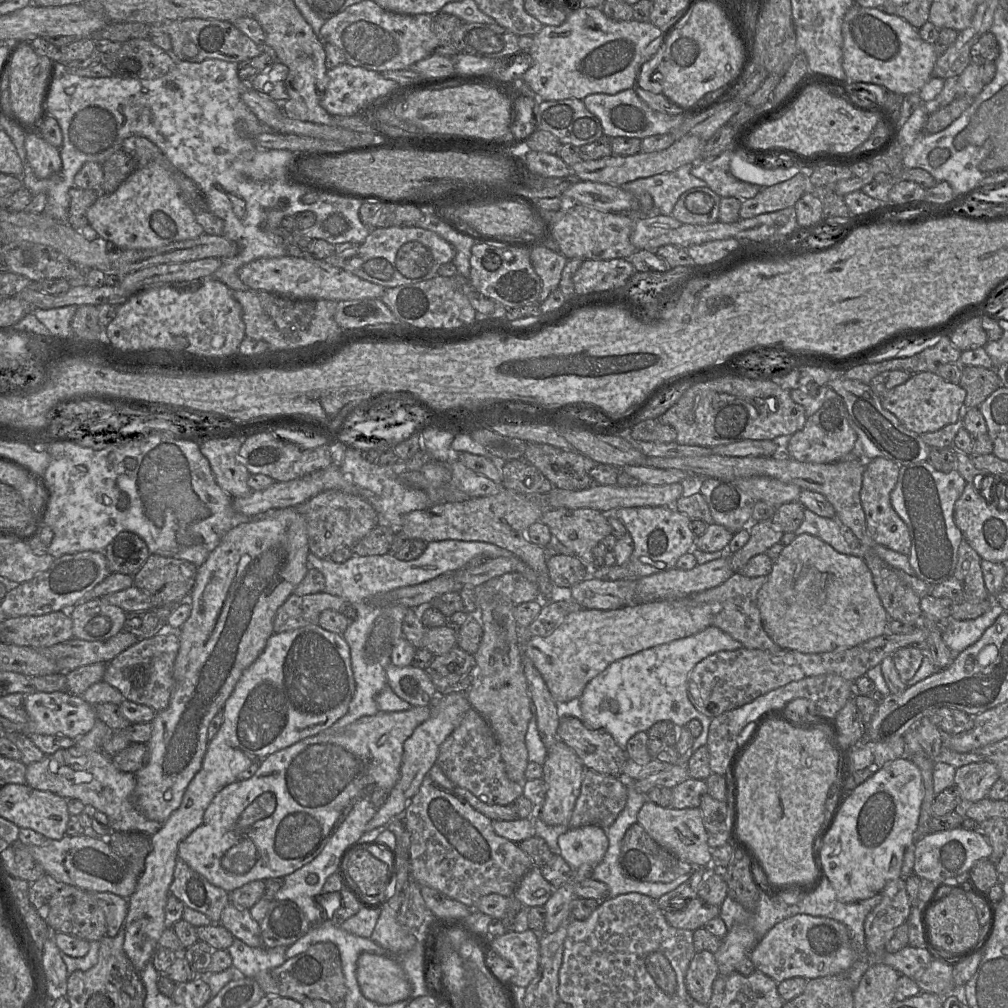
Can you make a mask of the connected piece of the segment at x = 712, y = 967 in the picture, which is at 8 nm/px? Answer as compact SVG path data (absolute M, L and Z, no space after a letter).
M698 952L691 960L685 984L691 997L700 1004L708 1005L713 994L713 984L719 976L714 953Z

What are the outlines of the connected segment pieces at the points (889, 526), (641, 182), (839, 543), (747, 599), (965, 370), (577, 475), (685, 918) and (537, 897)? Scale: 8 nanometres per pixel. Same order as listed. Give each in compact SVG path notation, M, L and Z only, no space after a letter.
M884 457L875 458L866 463L860 490L860 500L865 514L866 527L876 544L880 544L898 553L909 556L911 538L907 525L891 505L890 494L894 489L900 467Z
M687 164L675 171L639 178L620 187L631 192L637 199L640 193L648 192L654 202L654 211L670 216L680 196L695 187L707 187L707 183L692 175L693 164Z
M805 508L803 522L794 534L795 537L804 533L810 534L829 544L839 553L858 556L863 559L861 543L860 547L852 549L843 538L842 529L842 525L836 518L824 518Z
M739 572L715 588L688 595L688 599L709 604L714 612L712 626L721 629L732 638L742 643L747 649L758 649L769 652L779 652L782 648L775 644L765 632L760 612L757 607L757 594L762 585L767 581L767 576L749 578Z
M963 366L959 385L966 391L964 409L979 407L1002 386L995 369L979 366Z
M527 443L524 460L534 465L554 488L573 491L593 484L590 470L597 464L579 452L543 443Z
M696 897L689 900L683 909L664 913L672 927L695 931L704 927L708 921L719 917L720 908Z
M533 866L517 885L513 897L529 907L545 906L555 889L543 877L541 867Z

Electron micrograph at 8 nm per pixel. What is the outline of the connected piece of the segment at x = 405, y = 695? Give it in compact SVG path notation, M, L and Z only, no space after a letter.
M389 664L386 668L387 685L402 700L414 706L430 706L437 691L425 669L397 667Z

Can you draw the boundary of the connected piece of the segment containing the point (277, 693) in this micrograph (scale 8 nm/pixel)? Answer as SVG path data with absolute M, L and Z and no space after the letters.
M319 624L274 633L259 657L244 670L223 707L224 721L218 733L209 741L202 766L189 783L180 806L150 837L152 849L146 857L144 871L139 876L136 889L128 898L128 913L123 925L123 949L139 972L151 961L166 928L165 907L178 859L178 846L202 823L205 810L215 795L225 786L237 781L239 774L253 762L262 761L281 749L331 727L347 713L355 688L348 643L343 635L330 632Z

